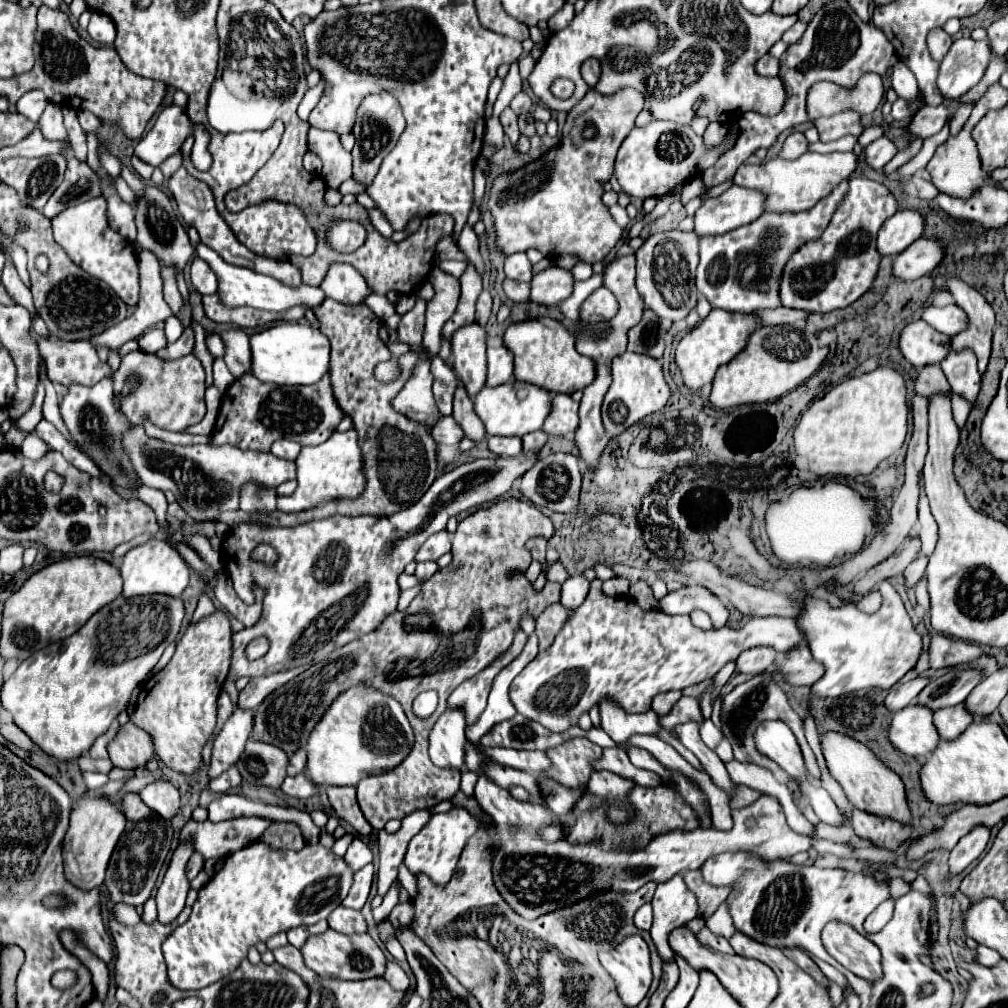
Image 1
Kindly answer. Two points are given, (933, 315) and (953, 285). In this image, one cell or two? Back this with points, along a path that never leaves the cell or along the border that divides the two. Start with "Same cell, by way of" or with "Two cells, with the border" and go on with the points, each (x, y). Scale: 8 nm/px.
Two cells, with the border (951, 337), (959, 334), (960, 331), (967, 330), (968, 323), (970, 323), (967, 313), (964, 313), (964, 310), (960, 309), (960, 306), (957, 306)

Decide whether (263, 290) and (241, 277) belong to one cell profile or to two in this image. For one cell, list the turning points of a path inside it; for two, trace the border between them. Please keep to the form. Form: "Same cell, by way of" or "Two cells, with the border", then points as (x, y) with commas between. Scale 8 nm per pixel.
Same cell, by way of (253, 282)

